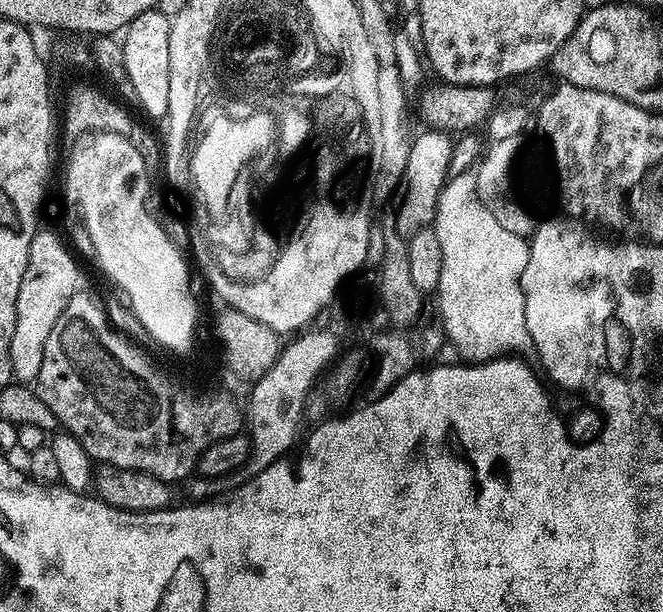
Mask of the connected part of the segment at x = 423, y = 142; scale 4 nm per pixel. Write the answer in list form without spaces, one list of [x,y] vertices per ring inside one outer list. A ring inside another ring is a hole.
[[[439,129],[426,130],[416,140],[402,181],[402,190],[406,193],[402,196],[400,208],[392,224],[393,231],[400,237],[408,239],[417,236],[427,229],[426,226],[431,227],[435,223],[440,191],[449,177],[453,145],[451,135]]]

